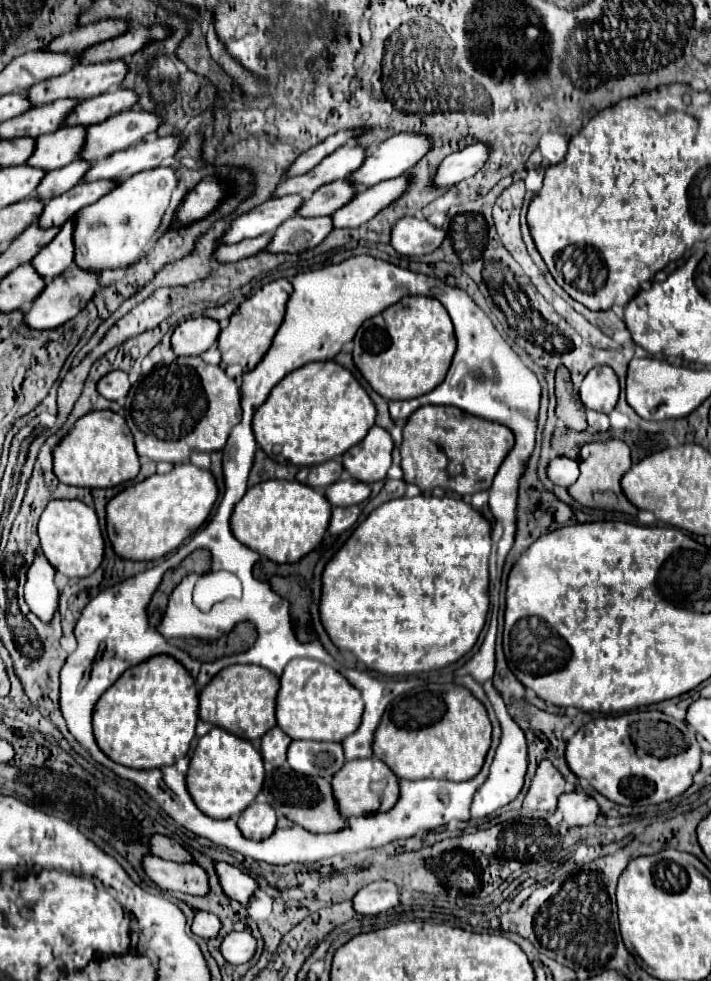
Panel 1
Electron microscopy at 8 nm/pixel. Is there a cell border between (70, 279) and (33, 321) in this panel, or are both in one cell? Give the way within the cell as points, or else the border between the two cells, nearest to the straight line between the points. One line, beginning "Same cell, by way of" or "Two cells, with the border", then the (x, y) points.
Same cell, by way of (58, 305)

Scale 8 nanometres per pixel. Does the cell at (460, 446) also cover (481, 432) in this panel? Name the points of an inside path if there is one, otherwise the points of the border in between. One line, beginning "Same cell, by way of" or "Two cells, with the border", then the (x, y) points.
Same cell, by way of (474, 438)

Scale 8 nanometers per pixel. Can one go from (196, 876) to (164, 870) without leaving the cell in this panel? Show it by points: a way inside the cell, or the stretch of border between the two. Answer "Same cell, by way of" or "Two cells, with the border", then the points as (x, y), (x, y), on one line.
Same cell, by way of (180, 871)

